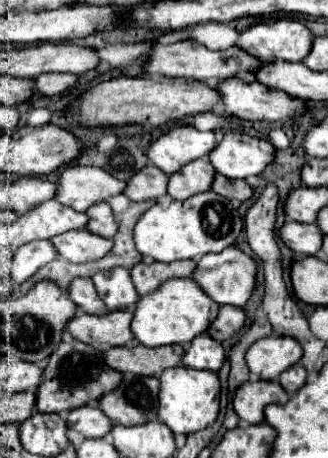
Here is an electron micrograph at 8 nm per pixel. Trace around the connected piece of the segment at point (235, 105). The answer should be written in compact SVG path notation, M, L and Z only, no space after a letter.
M230 78L230 80L224 80L220 86L218 86L218 92L222 96L222 106L226 108L226 112L230 112L232 116L238 116L242 120L250 120L250 122L256 122L256 120L266 120L266 122L284 122L284 120L290 120L290 118L300 118L306 114L306 104L298 98L292 98L288 96L286 92L282 90L272 90L268 86L264 86L262 82L254 80L254 82L244 82L240 78Z

